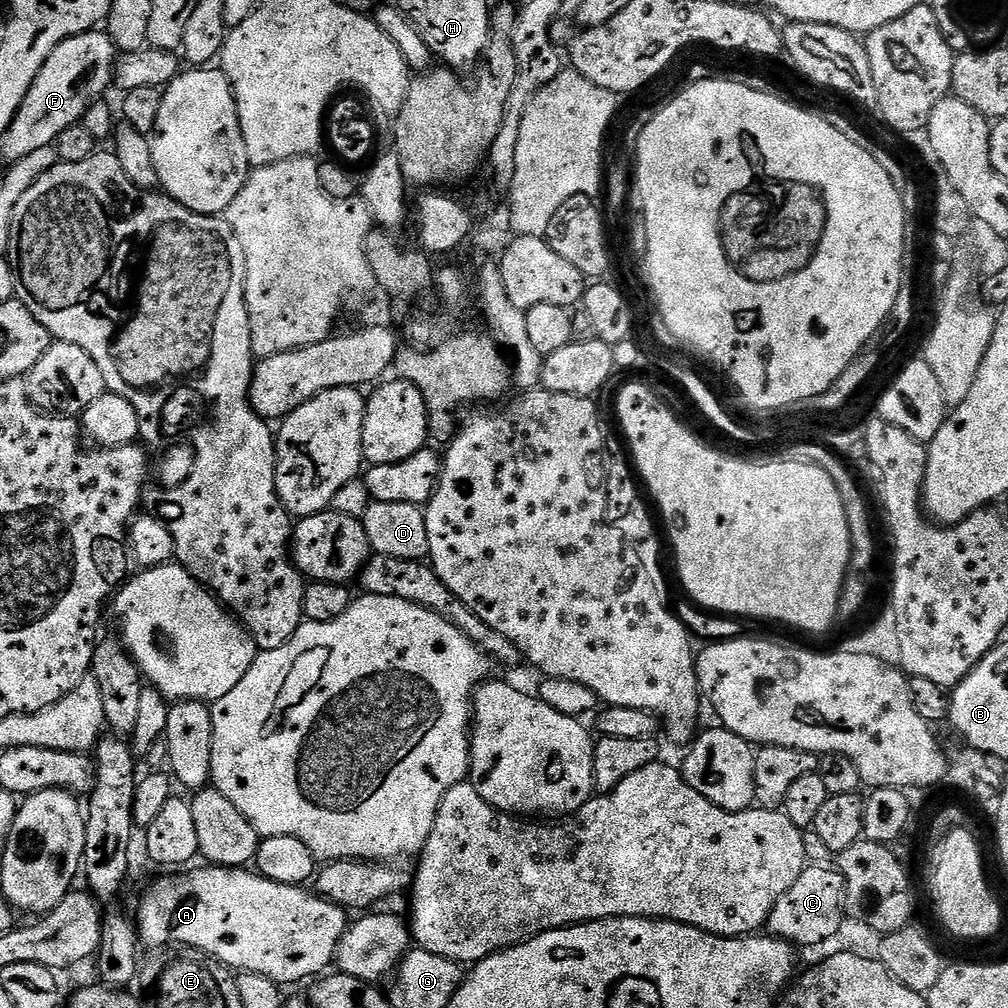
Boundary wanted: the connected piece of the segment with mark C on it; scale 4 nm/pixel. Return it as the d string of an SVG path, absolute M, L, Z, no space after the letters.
M805 867L769 910L766 921L767 935L775 936L778 940L786 940L793 946L822 942L824 938L834 935L846 919L842 907L843 886L844 879L835 867Z

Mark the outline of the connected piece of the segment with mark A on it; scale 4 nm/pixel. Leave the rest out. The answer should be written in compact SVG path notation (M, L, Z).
M193 867L179 874L164 874L168 876L154 881L152 888L145 890L144 897L140 900L140 909L136 912L136 920L134 919L139 939L143 943L145 940L148 944L160 944L159 946L173 944L197 948L214 957L229 970L262 974L281 986L296 984L307 976L319 977L327 969L324 967L335 961L336 947L340 945L346 927L346 912L339 904L325 900L315 891L307 892L307 887L270 881L247 867L203 867Z

